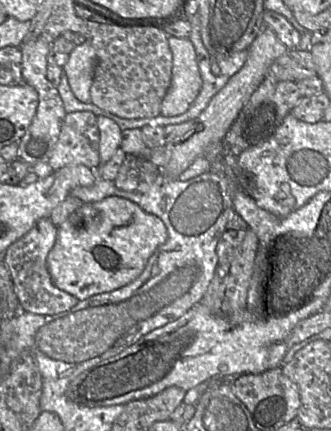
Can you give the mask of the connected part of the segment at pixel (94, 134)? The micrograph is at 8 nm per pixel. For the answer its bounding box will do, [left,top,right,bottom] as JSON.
[47,111,100,171]

